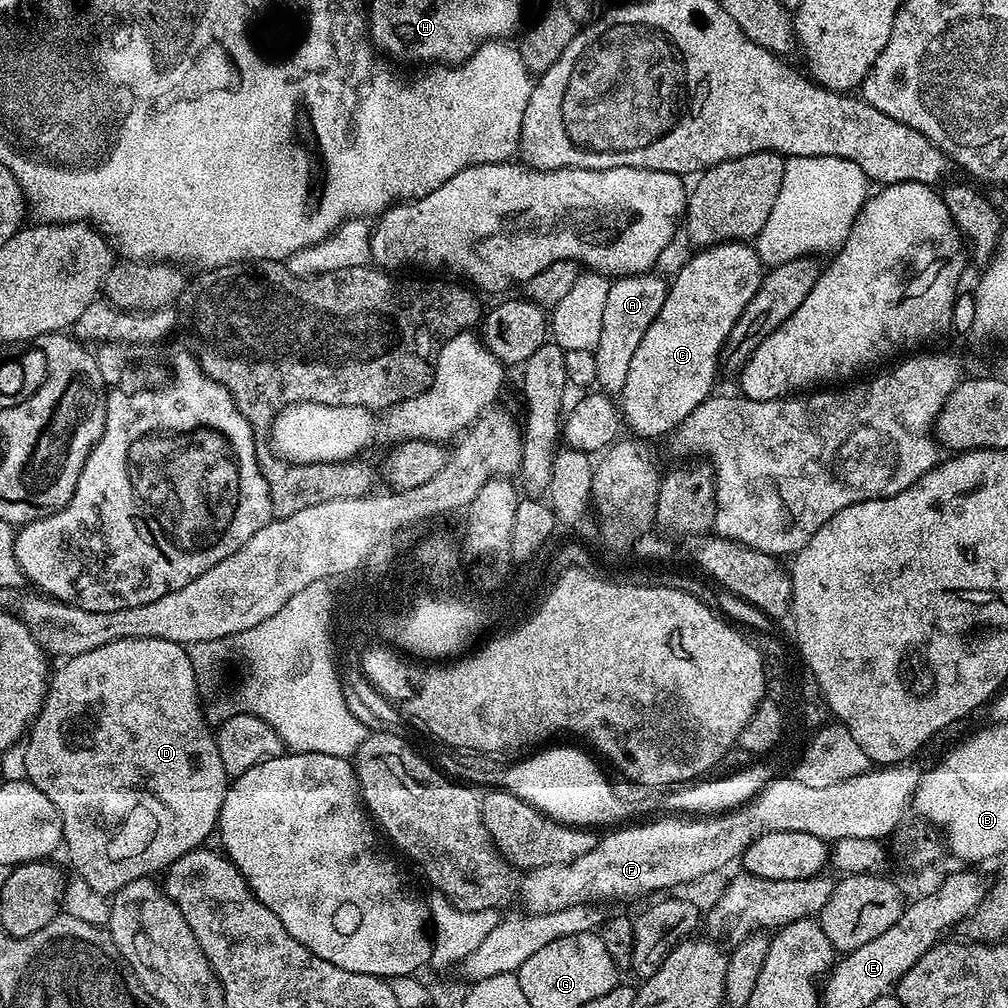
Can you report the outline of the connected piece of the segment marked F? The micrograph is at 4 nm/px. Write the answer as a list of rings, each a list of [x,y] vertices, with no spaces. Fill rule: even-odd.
[[[905,762],[902,764],[894,764],[891,766],[876,766],[871,770],[856,777],[846,778],[844,781],[835,782],[832,786],[827,786],[822,789],[815,789],[809,787],[805,782],[800,782],[791,775],[783,776],[777,775],[764,789],[758,793],[752,800],[747,800],[745,804],[740,805],[739,808],[732,808],[729,812],[721,812],[719,814],[664,814],[659,818],[649,819],[647,822],[632,822],[627,826],[617,827],[615,830],[609,831],[607,834],[601,835],[596,841],[594,850],[590,850],[582,858],[578,858],[575,862],[570,862],[566,866],[542,866],[541,868],[533,868],[525,871],[522,876],[522,883],[518,888],[518,896],[524,904],[529,913],[546,914],[547,912],[554,912],[556,910],[566,910],[568,906],[582,906],[583,904],[599,905],[600,900],[632,900],[635,896],[644,896],[647,892],[656,892],[652,894],[660,894],[665,890],[676,890],[679,884],[692,884],[695,880],[700,880],[703,876],[712,876],[715,872],[723,870],[727,864],[732,864],[743,857],[744,851],[750,846],[750,842],[754,842],[758,838],[762,838],[762,834],[774,834],[782,830],[790,830],[798,834],[814,834],[814,838],[822,838],[826,842],[833,842],[842,838],[868,838],[878,841],[883,841],[884,836],[888,836],[900,824],[900,819],[904,816],[904,811],[909,811],[910,805],[913,803],[913,796],[916,788],[919,786],[922,775],[921,769],[915,768],[915,763]]]

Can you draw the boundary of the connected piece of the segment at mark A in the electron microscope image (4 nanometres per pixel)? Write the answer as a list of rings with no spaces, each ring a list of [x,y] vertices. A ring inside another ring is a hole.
[[[652,272],[619,277],[609,285],[605,309],[602,312],[602,331],[598,346],[593,349],[596,384],[607,395],[619,395],[622,386],[625,385],[630,361],[634,358],[643,335],[665,302],[667,285],[667,281],[661,275]]]

